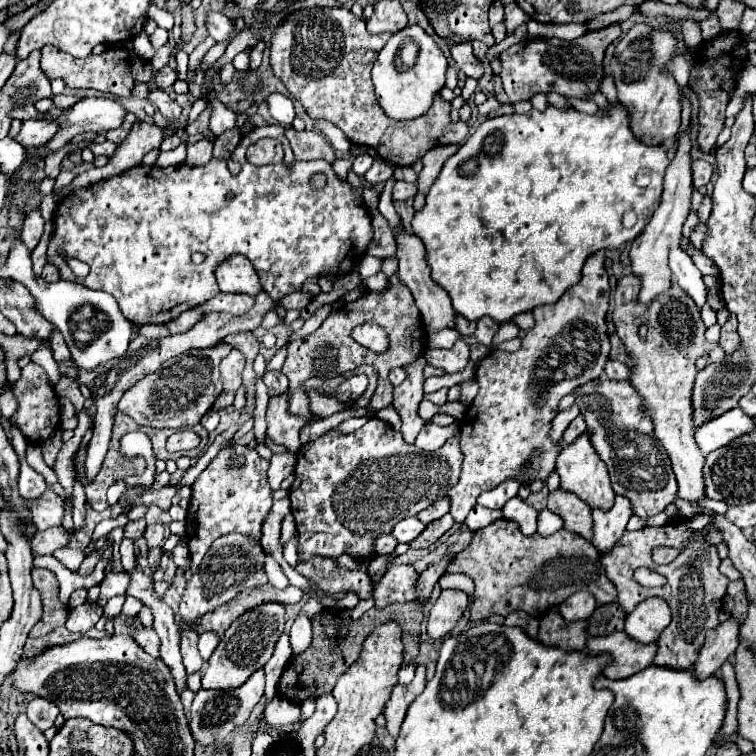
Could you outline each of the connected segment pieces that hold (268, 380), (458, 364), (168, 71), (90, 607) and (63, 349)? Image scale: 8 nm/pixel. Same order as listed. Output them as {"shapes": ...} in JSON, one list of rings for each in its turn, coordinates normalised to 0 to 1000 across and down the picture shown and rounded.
{"shapes":[[[[369,489],[351,492],[348,503],[351,503],[351,511],[353,511],[353,516],[356,516],[358,524],[366,521],[366,519],[377,519],[377,513],[380,513],[380,508],[382,508],[382,505],[380,505],[380,497],[377,497],[374,492],[369,492]]],[[[607,447],[597,463],[565,463],[562,474],[570,484],[586,487],[589,492],[610,492],[620,479],[620,460]]],[[[218,87],[213,95],[205,98],[205,108],[208,108],[208,114],[210,114],[213,119],[229,114],[231,106],[234,106],[234,95],[231,95],[229,90],[224,90],[224,87]]],[[[112,796],[107,802],[99,802],[91,807],[91,817],[86,831],[94,836],[115,836],[126,828],[126,823],[134,817],[136,804],[123,796]]],[[[73,439],[65,447],[65,452],[67,452],[67,460],[70,460],[73,476],[78,476],[78,479],[94,479],[94,471],[89,466],[89,455],[86,455],[86,450],[83,450],[83,444],[78,439]]]]}

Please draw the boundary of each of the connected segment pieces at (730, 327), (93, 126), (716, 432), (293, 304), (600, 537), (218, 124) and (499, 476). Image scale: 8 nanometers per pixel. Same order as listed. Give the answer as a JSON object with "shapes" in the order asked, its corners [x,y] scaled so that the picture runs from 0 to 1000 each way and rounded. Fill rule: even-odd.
{"shapes":[[[[966,415],[962,429],[954,433],[951,458],[954,458],[959,466],[970,466],[970,463],[978,458],[975,427],[976,425],[974,418],[971,415]]],[[[120,127],[102,135],[91,148],[83,148],[83,153],[73,159],[81,167],[81,172],[73,177],[73,185],[65,185],[60,190],[62,201],[54,204],[54,209],[78,198],[102,177],[110,177],[110,175],[131,177],[131,175],[157,169],[165,159],[165,151],[168,146],[152,130]]],[[[972,540],[946,556],[938,556],[925,569],[919,569],[919,582],[927,598],[938,601],[996,569],[999,569],[999,558],[993,556],[993,550],[988,550],[980,540]]],[[[393,384],[393,386],[388,386],[385,392],[377,392],[377,397],[366,399],[366,405],[377,405],[377,410],[388,410],[388,407],[398,410],[398,407],[403,407],[409,399],[411,399],[411,389],[401,386],[401,384]]],[[[816,656],[813,667],[803,677],[784,677],[784,714],[782,720],[792,728],[795,735],[806,733],[819,712],[827,704],[827,696],[835,685],[835,664]]],[[[280,115],[271,122],[274,130],[279,130],[279,159],[276,159],[276,169],[284,175],[284,180],[292,180],[298,172],[308,169],[311,167],[311,159],[313,159],[313,151],[303,143],[298,143],[290,132],[287,132],[286,123]]],[[[792,331],[776,341],[769,360],[769,370],[758,381],[753,381],[734,402],[708,407],[705,413],[708,431],[694,442],[689,460],[684,466],[655,463],[636,476],[628,492],[634,519],[623,532],[623,537],[618,540],[618,548],[607,563],[612,614],[610,614],[607,638],[594,648],[597,683],[602,690],[607,693],[615,690],[620,675],[631,667],[631,656],[636,651],[652,648],[655,643],[660,643],[673,632],[687,632],[697,640],[705,635],[721,638],[726,627],[734,622],[739,590],[726,579],[726,574],[729,574],[729,558],[739,545],[739,532],[745,524],[755,521],[763,511],[795,500],[798,487],[806,476],[808,455],[800,429],[803,399],[806,399],[806,362],[800,357],[800,331]],[[708,595],[713,595],[716,603],[705,603]]]]}

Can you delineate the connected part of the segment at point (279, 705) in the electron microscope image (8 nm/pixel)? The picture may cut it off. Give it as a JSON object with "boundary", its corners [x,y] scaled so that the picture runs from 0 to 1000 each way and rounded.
{"boundary":[[[364,921],[364,923],[353,931],[348,947],[351,947],[353,955],[358,955],[361,960],[390,958],[390,952],[396,950],[396,937],[388,934],[382,926],[377,926],[377,923],[372,923],[372,921]]]}

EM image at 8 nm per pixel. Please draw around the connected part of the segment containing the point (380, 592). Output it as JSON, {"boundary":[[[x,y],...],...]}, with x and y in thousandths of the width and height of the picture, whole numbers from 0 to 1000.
{"boundary":[[[515,749],[509,754],[509,762],[496,775],[496,802],[507,804],[520,796],[552,794],[552,767],[554,759],[546,749]]]}

